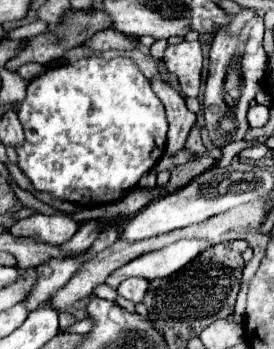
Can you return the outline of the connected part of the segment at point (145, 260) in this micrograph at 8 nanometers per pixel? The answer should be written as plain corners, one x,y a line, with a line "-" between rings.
186,238
186,240
174,242
166,248
144,254
132,262
128,262
126,266
114,270
112,276
106,280
106,284
110,288
118,288
120,282
124,282
126,278
132,278
132,276
140,276
146,280
166,278
166,276
178,272
180,268
184,268
184,264
188,264
190,260
200,256
200,252
204,252
212,246
214,244
204,238

